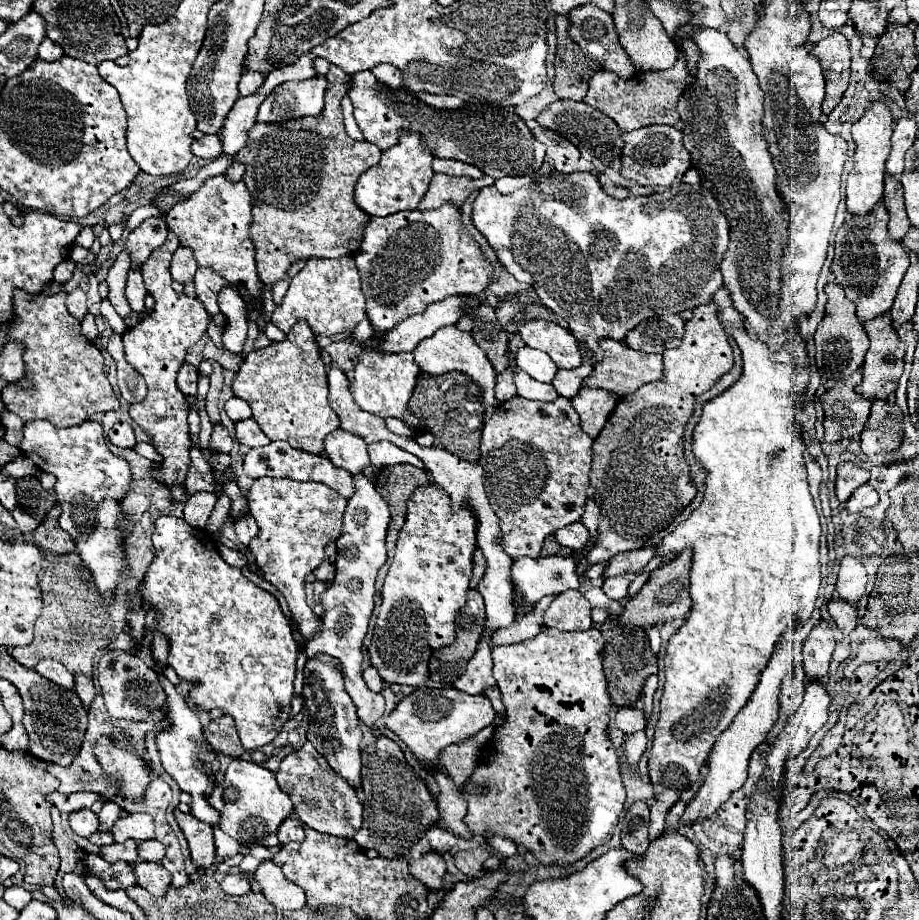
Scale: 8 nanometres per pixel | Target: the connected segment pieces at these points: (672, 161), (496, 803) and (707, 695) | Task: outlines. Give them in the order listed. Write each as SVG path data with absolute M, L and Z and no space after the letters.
M650 125L622 135L626 145L622 151L622 177L638 181L644 187L676 187L690 169L690 153L684 147L682 133L672 125Z
M542 627L540 633L534 639L526 639L514 645L502 645L502 647L492 647L492 659L494 659L494 679L496 685L502 693L502 703L506 707L506 723L496 727L496 733L492 741L488 743L488 749L494 753L494 757L488 763L478 763L474 769L474 775L468 779L472 783L478 783L486 787L484 795L468 795L464 793L468 801L468 815L466 815L466 825L472 829L474 835L486 837L488 833L498 833L504 837L514 839L514 843L526 851L530 851L542 865L570 865L582 857L586 857L592 849L608 843L614 835L616 823L620 813L624 811L624 801L626 801L626 791L622 785L620 777L620 763L618 763L618 753L614 743L606 735L608 727L608 713L612 709L612 701L608 695L608 681L602 671L602 649L604 649L604 637L598 629L588 629L588 631L558 631L552 627Z
M734 329L734 339L742 351L742 359L744 359L744 373L742 377L730 387L726 389L722 395L718 395L716 399L712 399L710 403L704 405L704 413L700 417L700 423L694 431L694 455L700 459L700 463L704 465L704 469L708 471L708 479L706 479L706 489L704 489L704 501L702 505L682 523L676 527L674 533L666 535L662 539L662 545L658 547L660 555L678 555L684 549L692 549L692 569L690 569L690 597L694 601L690 615L686 619L686 623L668 639L666 645L666 657L664 657L664 667L666 667L666 683L662 687L662 699L660 699L660 717L656 723L656 733L654 733L654 741L652 741L652 749L650 749L650 757L648 757L648 775L650 775L650 783L654 787L654 795L656 801L650 807L650 823L648 826L648 839L654 841L665 831L665 821L670 807L682 799L682 795L698 781L700 775L700 767L706 763L708 753L714 745L714 741L718 739L718 735L732 723L732 719L736 717L736 713L748 703L750 695L754 693L758 681L760 681L760 673L766 669L772 651L780 639L780 635L784 633L786 625L792 623L804 623L812 611L814 611L814 603L818 597L818 589L820 589L820 553L818 553L818 545L820 545L820 521L816 515L816 507L812 501L812 495L808 491L808 483L806 483L806 465L804 465L804 443L800 433L794 427L794 413L790 407L790 385L792 385L792 377L794 377L794 365L792 365L792 357L788 347L784 345L778 353L770 353L766 349L766 345L762 345L762 341L758 341L754 335L748 335L748 331L744 329Z

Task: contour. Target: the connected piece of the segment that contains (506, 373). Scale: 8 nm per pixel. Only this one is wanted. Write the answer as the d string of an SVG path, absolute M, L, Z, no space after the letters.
M510 367L496 375L496 389L494 391L496 391L498 403L504 403L504 401L516 397L516 385L512 381L512 369Z

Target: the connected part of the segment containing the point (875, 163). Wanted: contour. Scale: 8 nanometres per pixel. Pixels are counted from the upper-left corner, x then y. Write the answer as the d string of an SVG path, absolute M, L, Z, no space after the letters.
M876 99L870 103L870 107L864 111L864 115L852 125L852 139L856 143L856 153L854 153L854 167L848 175L846 181L846 207L854 215L864 215L868 213L878 201L882 201L884 193L884 163L890 153L890 137L892 137L892 123L894 117L888 109L888 105L882 99Z

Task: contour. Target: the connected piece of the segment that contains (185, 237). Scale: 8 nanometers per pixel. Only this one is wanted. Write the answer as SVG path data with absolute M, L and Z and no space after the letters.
M216 175L204 181L204 185L190 195L188 201L182 201L170 209L166 215L168 227L180 237L180 243L194 251L194 257L200 267L214 269L228 283L246 285L246 291L252 295L252 307L248 309L248 319L258 319L258 301L262 299L262 281L258 281L256 261L254 261L254 243L250 241L250 217L252 217L252 199L242 181L228 181L224 175Z

